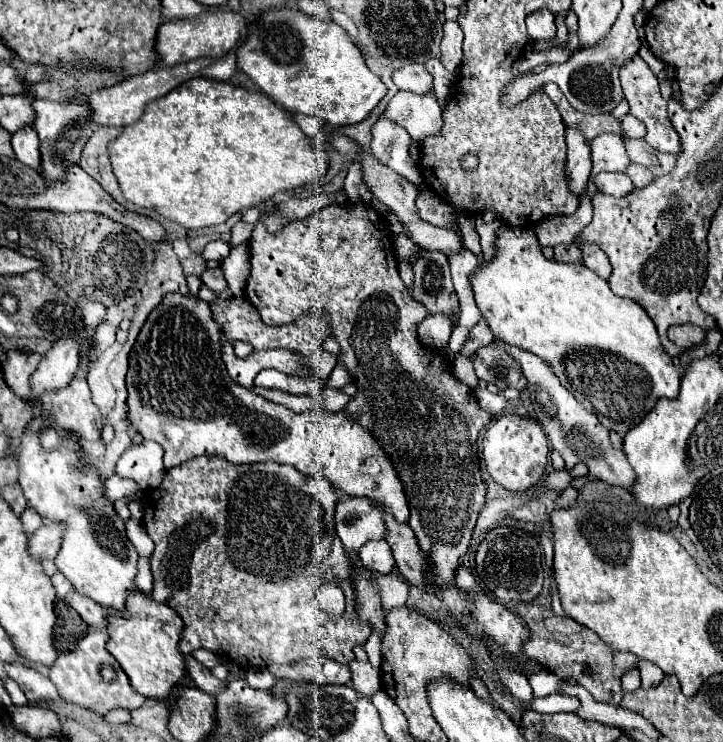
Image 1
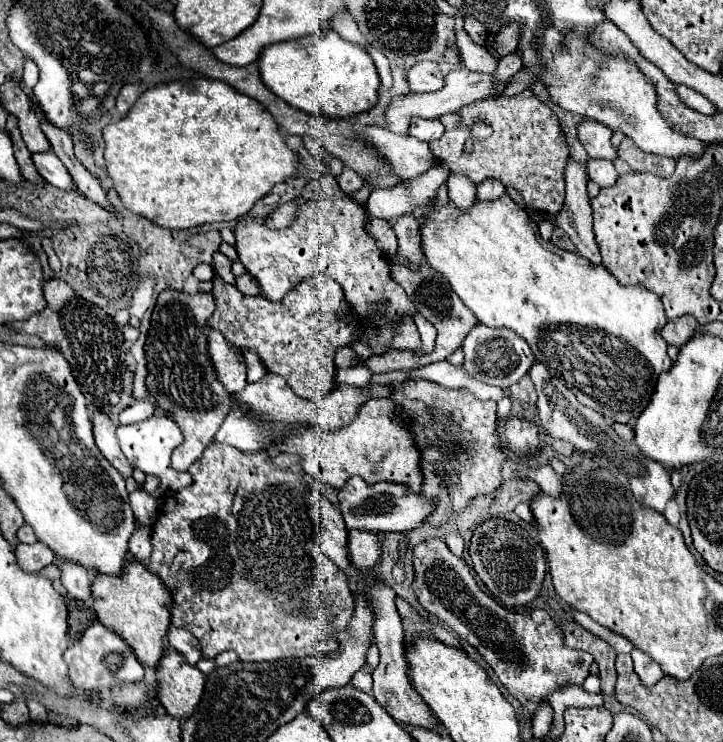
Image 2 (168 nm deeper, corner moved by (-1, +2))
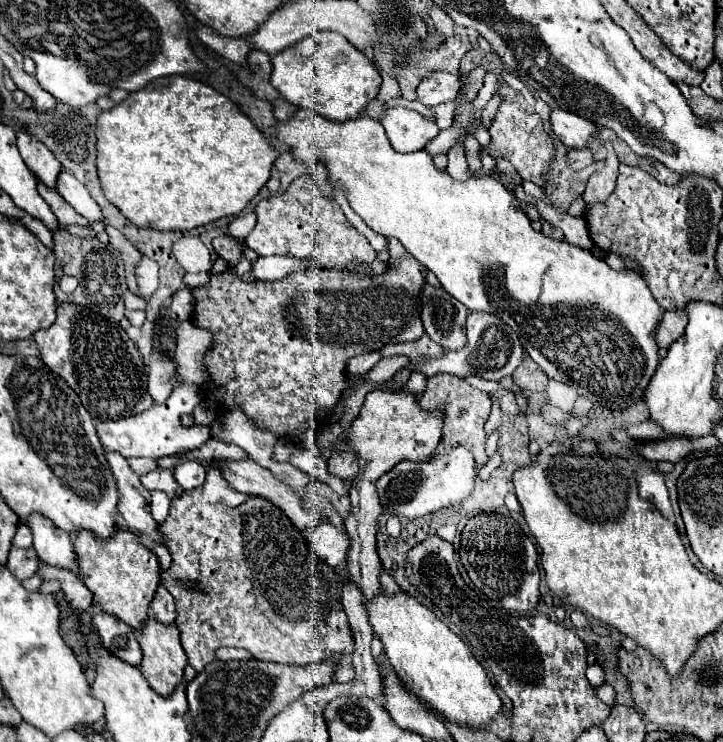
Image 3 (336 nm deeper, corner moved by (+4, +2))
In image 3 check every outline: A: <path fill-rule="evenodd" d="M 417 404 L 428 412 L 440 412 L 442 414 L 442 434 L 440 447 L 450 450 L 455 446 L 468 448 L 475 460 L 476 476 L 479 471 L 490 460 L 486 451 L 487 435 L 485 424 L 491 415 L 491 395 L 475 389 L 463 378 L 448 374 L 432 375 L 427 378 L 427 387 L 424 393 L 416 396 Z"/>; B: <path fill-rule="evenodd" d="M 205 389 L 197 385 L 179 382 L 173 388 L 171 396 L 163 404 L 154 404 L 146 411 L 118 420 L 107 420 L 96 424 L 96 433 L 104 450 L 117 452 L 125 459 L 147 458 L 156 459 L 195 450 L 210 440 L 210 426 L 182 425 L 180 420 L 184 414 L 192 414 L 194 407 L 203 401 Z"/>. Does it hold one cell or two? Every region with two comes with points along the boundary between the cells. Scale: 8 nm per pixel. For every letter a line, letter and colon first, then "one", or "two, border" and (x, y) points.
A: one
B: one

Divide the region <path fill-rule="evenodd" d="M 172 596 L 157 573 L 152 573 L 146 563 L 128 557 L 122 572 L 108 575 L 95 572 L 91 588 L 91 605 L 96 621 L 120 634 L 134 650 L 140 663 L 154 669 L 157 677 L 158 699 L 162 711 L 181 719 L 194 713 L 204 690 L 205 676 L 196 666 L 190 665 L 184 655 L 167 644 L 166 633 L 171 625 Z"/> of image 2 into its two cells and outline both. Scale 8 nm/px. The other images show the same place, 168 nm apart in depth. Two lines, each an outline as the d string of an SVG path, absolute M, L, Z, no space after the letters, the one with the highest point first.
M128 557L122 572L108 575L95 572L91 588L91 605L96 621L120 634L134 650L140 663L154 670L167 647L166 633L171 625L172 596L157 573L152 573L146 563Z
M167 645L156 667L158 699L162 711L181 719L194 713L204 690L205 676L184 655Z

